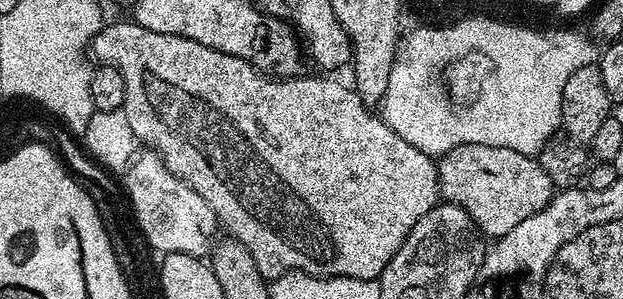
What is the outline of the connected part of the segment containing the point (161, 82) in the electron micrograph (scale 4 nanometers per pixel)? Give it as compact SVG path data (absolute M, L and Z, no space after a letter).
M127 22L127 24L107 23L101 32L95 34L92 43L92 56L93 52L96 58L95 61L97 61L98 64L112 64L120 70L120 74L124 74L124 90L126 91L126 107L124 111L137 143L145 146L149 151L155 152L164 162L164 166L168 166L168 170L172 170L172 174L176 178L183 180L189 188L196 190L196 194L200 194L200 198L204 198L204 202L208 202L208 206L214 211L214 216L217 218L219 225L221 225L223 229L227 228L227 230L230 231L227 233L229 233L233 239L239 240L248 250L248 254L252 254L252 262L256 262L260 274L268 282L280 278L285 272L307 272L313 276L343 276L344 278L377 280L378 277L381 276L384 266L388 266L392 254L396 254L396 250L400 250L404 238L408 238L412 226L416 226L416 222L420 222L420 218L424 218L424 214L428 214L428 210L432 210L440 202L440 193L438 191L438 166L435 157L429 156L427 152L422 152L416 146L412 146L412 142L404 142L404 138L400 138L400 134L396 134L386 125L386 122L382 119L381 115L374 113L373 116L373 114L370 113L373 111L363 103L353 87L346 85L345 88L340 81L334 80L338 78L327 78L322 74L314 74L318 76L306 76L307 74L302 74L297 78L273 78L271 76L265 76L262 72L257 72L251 64L244 62L240 58L236 58L232 54L224 54L223 52L216 51L215 48L200 46L200 42L192 42L183 36L156 34L152 30L144 30L139 24L133 22Z

